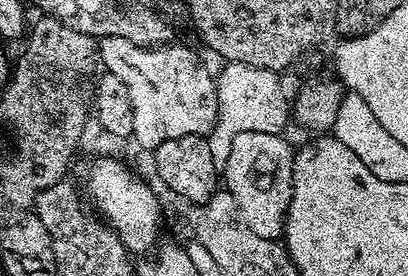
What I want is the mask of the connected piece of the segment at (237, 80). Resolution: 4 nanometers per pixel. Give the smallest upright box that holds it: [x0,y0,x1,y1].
[208,63,292,169]

